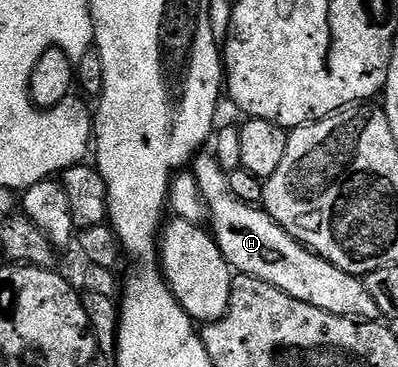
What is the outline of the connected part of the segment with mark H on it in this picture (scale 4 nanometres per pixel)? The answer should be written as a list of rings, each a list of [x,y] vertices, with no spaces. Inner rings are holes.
[[[197,156],[194,161],[198,187],[202,187],[202,195],[208,204],[211,232],[222,255],[237,274],[268,281],[286,291],[286,295],[302,299],[302,303],[310,303],[310,307],[330,311],[330,315],[362,321],[374,321],[380,317],[378,303],[370,299],[370,291],[366,291],[363,280],[357,274],[334,267],[301,241],[295,241],[260,205],[247,205],[237,199],[234,191],[230,191],[228,174],[217,163],[215,156],[204,156]]]

